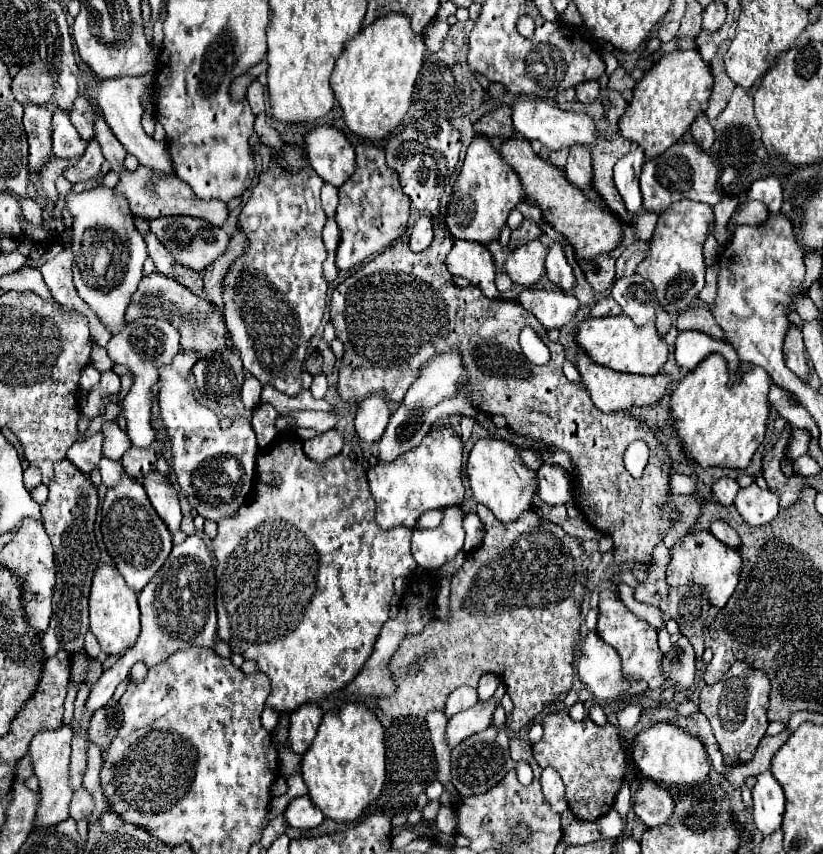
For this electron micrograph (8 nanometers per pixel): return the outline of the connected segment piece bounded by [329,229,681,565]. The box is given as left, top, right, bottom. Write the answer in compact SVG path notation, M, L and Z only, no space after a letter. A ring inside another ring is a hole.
M435 229L435 239L431 247L425 249L423 253L411 253L409 245L397 241L393 247L379 253L373 261L365 263L351 277L347 277L343 283L337 285L335 299L331 297L329 315L331 315L331 323L335 325L337 339L343 341L345 347L345 355L339 365L339 383L337 383L339 397L347 405L355 405L363 401L367 395L379 393L393 403L401 403L405 391L417 377L419 367L429 357L433 357L435 353L459 349L467 363L473 401L479 405L483 413L489 415L499 413L507 419L507 429L511 429L515 435L523 435L523 437L529 435L539 443L545 443L569 455L573 465L571 483L573 483L573 499L577 503L577 509L585 517L585 521L593 525L593 529L613 539L615 563L621 565L625 561L631 561L631 563L651 565L653 549L659 545L659 541L663 541L663 537L673 529L673 523L681 517L677 513L677 517L673 519L667 511L667 503L671 495L669 489L671 459L665 451L665 445L655 437L655 433L647 423L627 413L601 413L595 405L591 405L587 389L581 383L567 381L561 371L561 365L565 361L563 345L549 341L547 329L539 325L537 317L525 311L523 305L519 305L517 301L487 299L477 287L465 287L465 289L455 287L445 265L451 245L453 239L447 237L441 229ZM523 327L533 327L549 347L551 359L547 365L537 367L529 363L521 353L517 339ZM637 439L645 441L651 449L651 457L641 479L633 479L623 465L623 455L627 447Z

